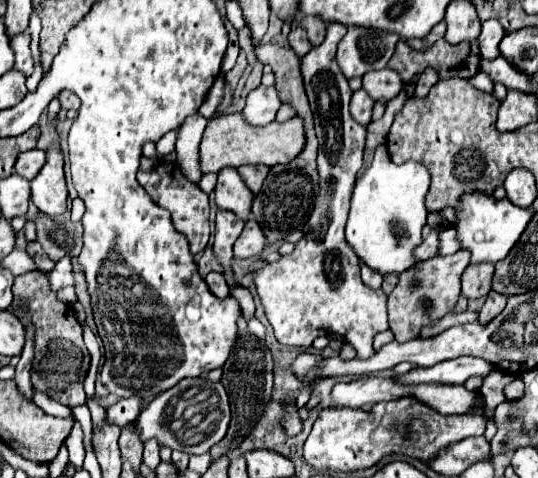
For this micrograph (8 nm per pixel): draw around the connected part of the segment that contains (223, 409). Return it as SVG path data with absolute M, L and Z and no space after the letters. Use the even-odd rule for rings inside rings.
M187 378L181 384L177 384L175 388L153 398L153 402L139 414L139 428L143 432L143 436L141 436L143 442L149 438L157 438L159 444L169 446L171 450L181 450L185 454L205 454L211 450L211 446L215 446L219 440L223 440L223 436L227 434L227 428L229 428L229 420L231 420L229 396L227 396L227 390L223 388L223 384L221 382L205 382L201 378ZM199 390L203 392L201 402L203 402L203 406L207 406L207 416L203 416L203 420L199 424L189 424L189 420L173 418L175 404L181 400L181 396L185 392L199 394Z

